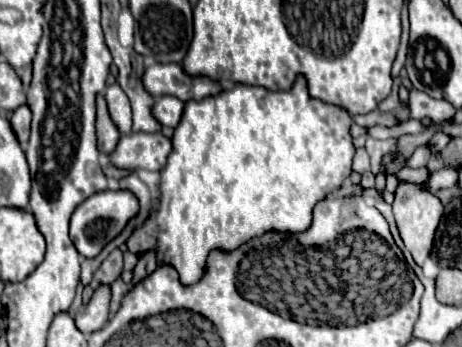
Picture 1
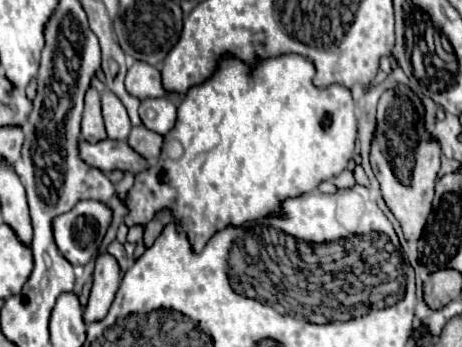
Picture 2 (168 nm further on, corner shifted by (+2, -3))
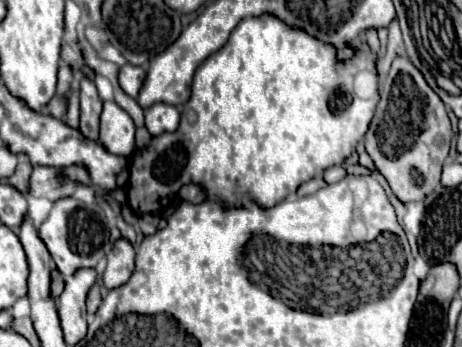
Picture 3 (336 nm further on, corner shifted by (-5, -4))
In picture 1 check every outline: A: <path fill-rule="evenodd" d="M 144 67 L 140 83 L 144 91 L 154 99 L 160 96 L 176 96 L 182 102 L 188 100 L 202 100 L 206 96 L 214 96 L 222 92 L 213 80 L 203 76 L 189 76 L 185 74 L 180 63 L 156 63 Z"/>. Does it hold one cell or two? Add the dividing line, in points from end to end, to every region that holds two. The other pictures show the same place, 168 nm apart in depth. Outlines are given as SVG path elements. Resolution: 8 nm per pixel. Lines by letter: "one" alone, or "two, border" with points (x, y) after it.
A: one

